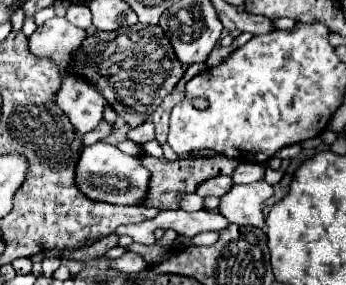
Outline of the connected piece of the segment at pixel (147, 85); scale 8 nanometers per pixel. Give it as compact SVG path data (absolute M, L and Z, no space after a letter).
M141 22L115 32L95 32L85 38L75 54L75 72L91 80L105 96L107 104L111 104L131 128L151 118L151 112L167 94L171 94L187 68L189 66L183 66L183 62L175 58L171 44L165 50L165 34L161 26L143 26Z

